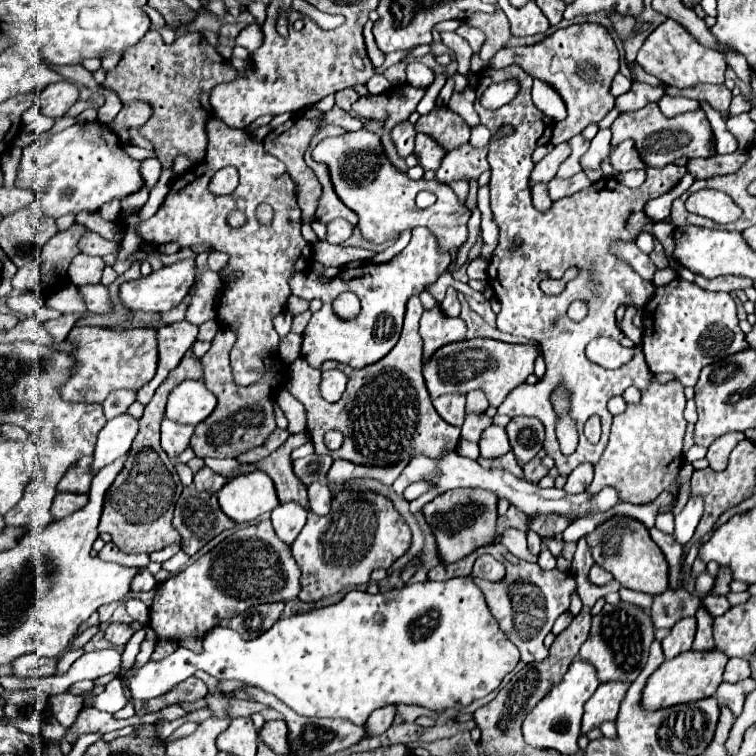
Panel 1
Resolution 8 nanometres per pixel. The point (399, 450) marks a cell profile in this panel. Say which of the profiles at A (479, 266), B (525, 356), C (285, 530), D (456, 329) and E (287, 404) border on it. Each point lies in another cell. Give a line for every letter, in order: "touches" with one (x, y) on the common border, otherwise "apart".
A: apart
B: touches (425, 381)
C: apart
D: touches (420, 336)
E: touches (300, 403)

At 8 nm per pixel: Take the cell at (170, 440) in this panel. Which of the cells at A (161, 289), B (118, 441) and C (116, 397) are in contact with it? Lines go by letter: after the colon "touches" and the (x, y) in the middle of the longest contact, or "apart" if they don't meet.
A: apart
B: apart
C: apart

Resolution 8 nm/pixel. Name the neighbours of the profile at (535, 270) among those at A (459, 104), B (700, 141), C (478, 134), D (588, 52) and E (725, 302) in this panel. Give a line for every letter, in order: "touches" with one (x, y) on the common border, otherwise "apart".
A: touches (477, 113)
B: touches (659, 167)
C: touches (489, 132)
D: touches (515, 64)
E: touches (646, 362)

